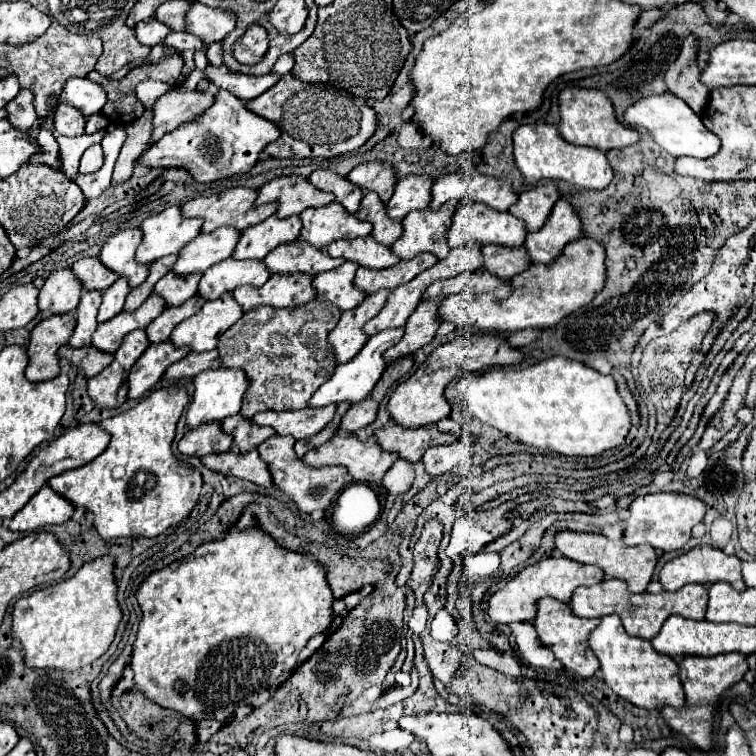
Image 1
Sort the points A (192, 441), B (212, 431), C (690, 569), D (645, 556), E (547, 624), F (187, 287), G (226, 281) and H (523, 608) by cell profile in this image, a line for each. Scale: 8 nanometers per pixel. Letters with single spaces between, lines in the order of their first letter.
A B
C
D
E
F
G
H

